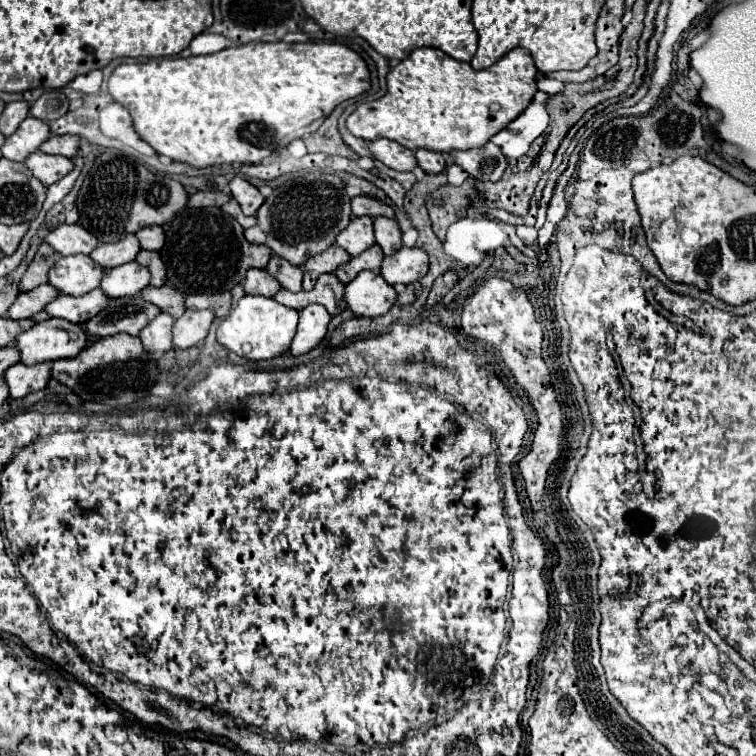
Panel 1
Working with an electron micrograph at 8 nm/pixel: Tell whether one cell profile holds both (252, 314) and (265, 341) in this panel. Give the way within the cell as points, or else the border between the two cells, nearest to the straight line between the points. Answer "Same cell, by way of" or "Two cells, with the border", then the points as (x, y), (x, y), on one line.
Same cell, by way of (256, 327)

